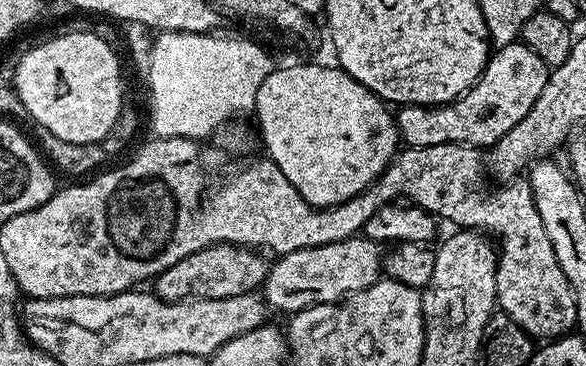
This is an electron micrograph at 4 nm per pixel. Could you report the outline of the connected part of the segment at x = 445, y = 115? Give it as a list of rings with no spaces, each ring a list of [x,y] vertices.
[[[514,43],[512,45],[502,45],[490,56],[489,62],[485,64],[485,69],[481,72],[481,77],[469,88],[462,97],[455,101],[450,101],[448,105],[402,105],[396,110],[397,129],[401,132],[402,142],[410,149],[422,149],[423,147],[435,147],[443,143],[451,143],[452,145],[468,145],[476,147],[478,150],[488,150],[489,146],[499,143],[499,139],[503,135],[507,135],[507,131],[511,131],[511,127],[515,127],[515,123],[519,123],[519,119],[523,119],[523,115],[527,115],[527,111],[531,111],[531,107],[535,107],[535,99],[539,99],[539,95],[543,95],[543,87],[547,83],[550,66],[545,64],[545,61],[531,51],[531,47],[527,47],[524,43]]]

